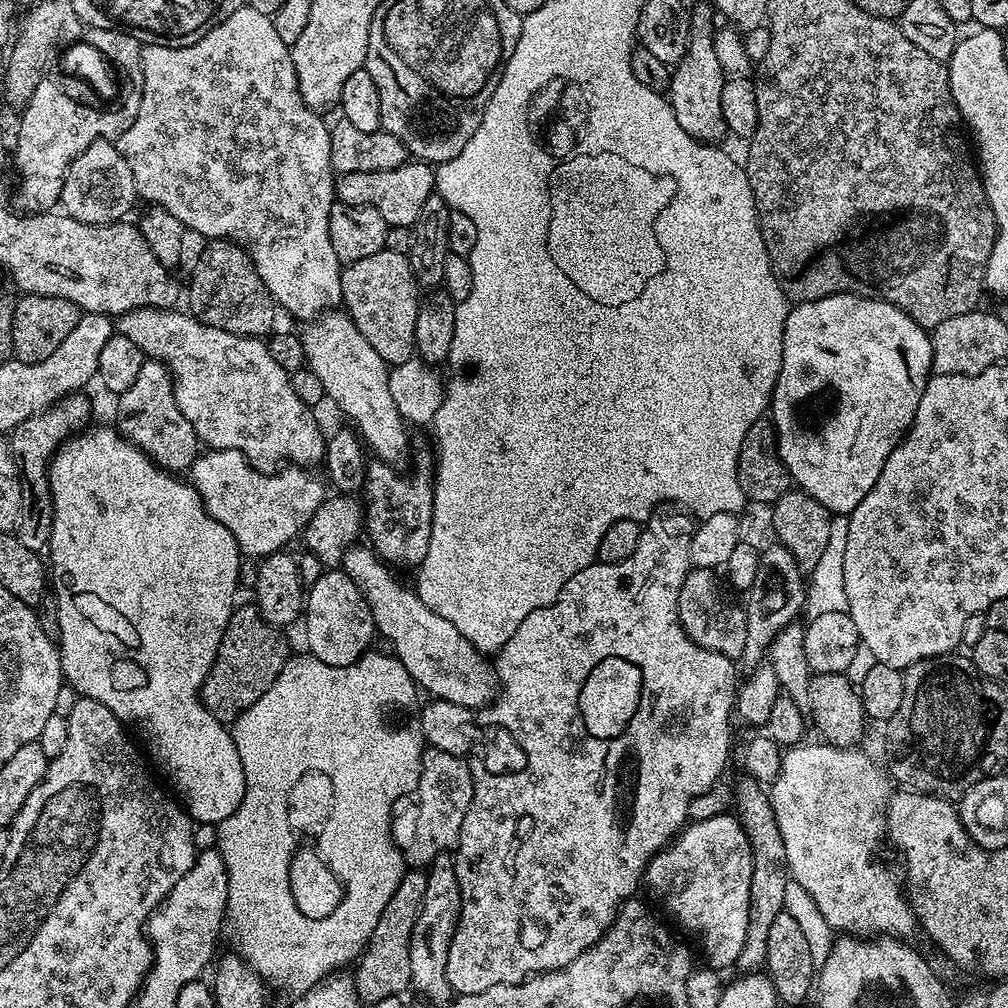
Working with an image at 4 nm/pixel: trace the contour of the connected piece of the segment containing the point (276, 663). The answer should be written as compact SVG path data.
M255 603L242 605L233 611L232 619L220 639L216 660L208 671L204 685L200 687L200 698L206 710L210 710L210 714L214 714L221 725L231 725L250 706L254 706L254 702L258 702L258 698L270 690L278 674L282 674L290 659L290 651L280 632L283 631L279 627L264 621Z

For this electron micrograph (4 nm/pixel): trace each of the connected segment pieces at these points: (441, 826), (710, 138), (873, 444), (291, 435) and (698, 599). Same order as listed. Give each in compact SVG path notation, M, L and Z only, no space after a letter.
M429 747L422 756L420 781L415 792L421 796L422 804L416 836L418 851L427 858L435 858L445 850L455 849L460 842L466 810L472 801L472 770L469 761L463 756Z
M693 11L690 19L692 35L688 37L688 49L684 57L671 69L670 103L682 130L686 130L695 140L719 145L720 139L729 135L726 122L722 118L722 86L726 73L715 53L714 27L712 28L708 21L707 14Z
M839 292L826 298L811 300L805 304L789 307L786 326L784 327L784 345L782 346L782 366L776 379L776 388L772 391L770 401L770 419L776 429L776 449L782 462L792 475L792 483L799 491L810 494L822 506L826 506L833 514L850 514L870 494L874 482L878 482L878 474L882 474L882 466L886 458L896 449L904 438L905 432L912 424L914 414L918 410L918 402L928 385L932 372L932 337L929 329L923 328L910 314L906 314L898 306L885 300L876 300L873 296L855 296L849 292Z
M136 308L134 311L125 312L123 316L119 317L118 332L121 336L128 336L130 342L134 342L139 346L144 351L145 357L161 360L167 366L168 372L172 376L172 387L176 389L178 408L182 410L182 414L186 414L186 422L190 422L190 426L194 426L196 437L199 438L201 445L207 446L212 450L217 448L238 450L246 459L251 460L257 466L272 466L268 464L280 466L285 462L292 466L312 466L308 464L316 463L319 465L325 459L326 436L320 433L320 424L312 417L313 409L310 405L302 402L302 398L298 398L298 394L294 394L290 372L283 369L282 366L271 358L267 343L255 336L239 336L233 332L218 330L214 326L206 326L201 320L197 320L195 316L187 311L184 311L185 313L180 311L176 308Z
M695 568L688 572L679 595L679 618L684 632L703 648L739 659L745 650L747 611L734 604L714 578L715 573L708 568Z

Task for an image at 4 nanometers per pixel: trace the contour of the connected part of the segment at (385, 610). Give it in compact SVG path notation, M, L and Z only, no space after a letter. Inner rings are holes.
M354 546L344 555L343 571L347 572L354 586L360 588L360 593L364 595L370 606L370 614L376 623L377 633L381 637L385 636L392 643L391 651L396 659L402 662L402 666L406 666L406 670L412 675L412 681L423 691L425 688L429 692L429 697L473 710L487 708L498 695L496 670L490 663L489 657L480 652L469 640L462 638L456 627L450 626L450 622L446 622L442 614L438 614L430 605L425 604L422 597L416 595L411 587L403 588L392 577L393 569L381 560L371 547L360 547Z

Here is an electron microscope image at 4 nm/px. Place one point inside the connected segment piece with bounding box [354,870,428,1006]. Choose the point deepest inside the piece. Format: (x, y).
(384, 971)

